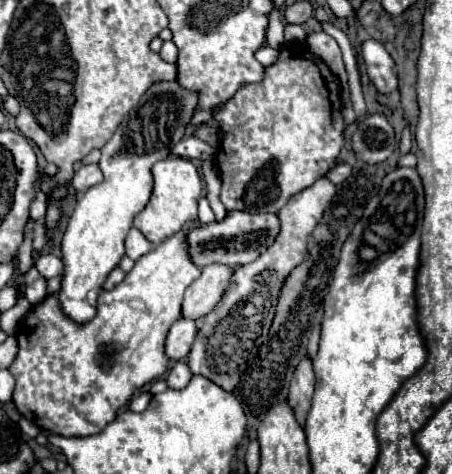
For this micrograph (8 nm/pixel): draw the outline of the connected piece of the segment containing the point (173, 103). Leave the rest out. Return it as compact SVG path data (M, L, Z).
M172 82L152 84L140 102L122 120L112 140L102 148L100 170L104 180L86 190L68 220L62 238L64 278L60 288L62 310L78 322L88 322L96 314L96 298L112 268L124 256L124 238L134 216L144 210L152 196L152 166L170 156L170 150L182 140L198 108L198 94Z

